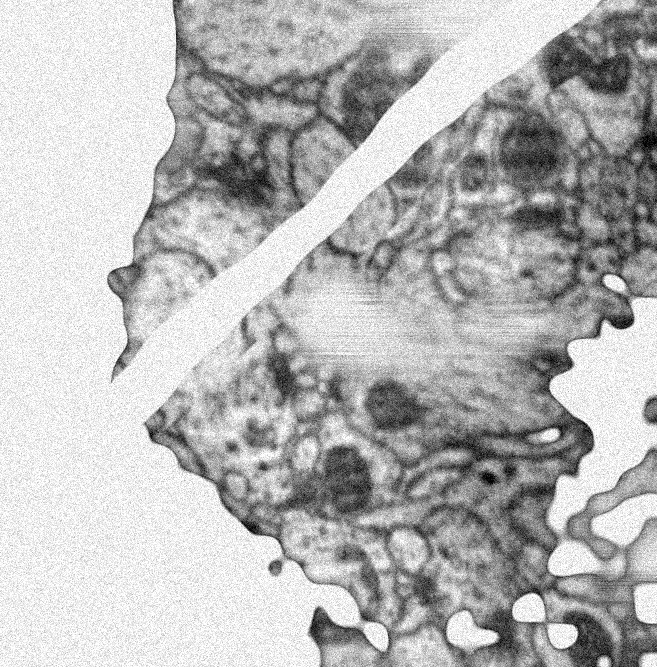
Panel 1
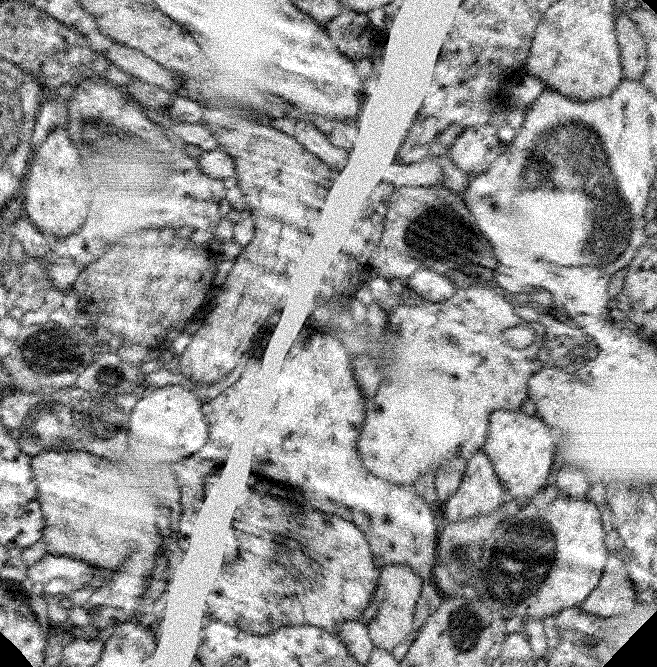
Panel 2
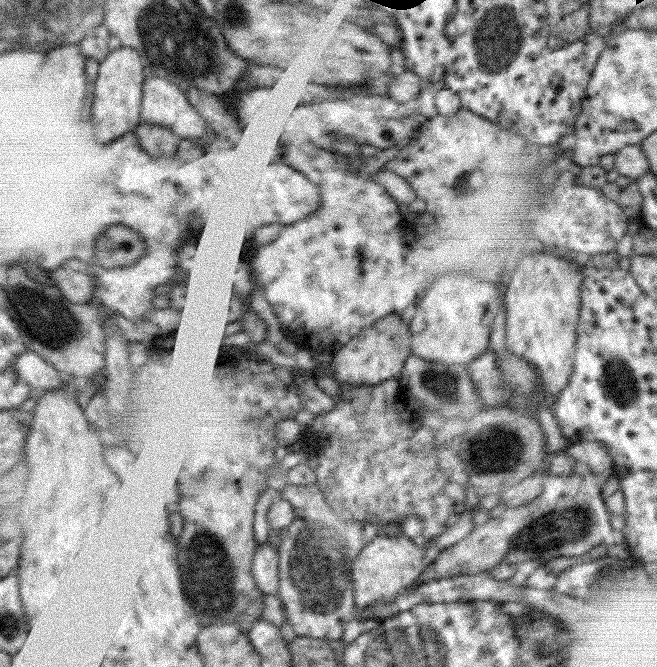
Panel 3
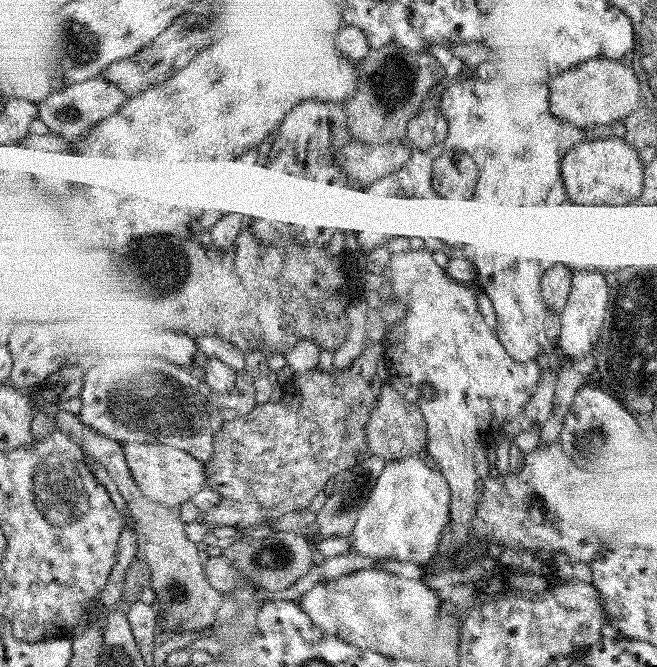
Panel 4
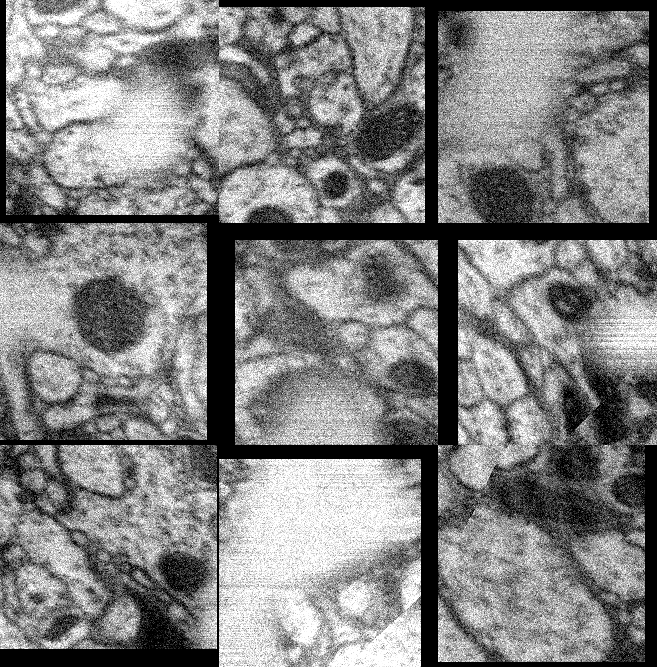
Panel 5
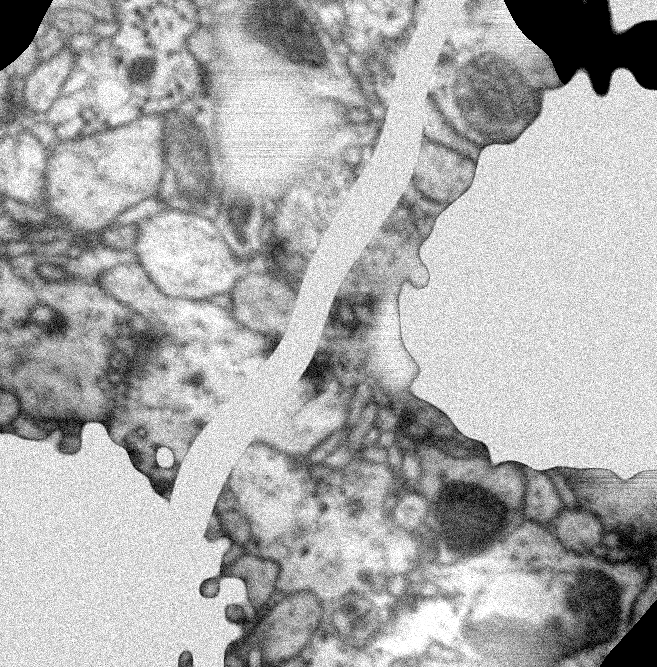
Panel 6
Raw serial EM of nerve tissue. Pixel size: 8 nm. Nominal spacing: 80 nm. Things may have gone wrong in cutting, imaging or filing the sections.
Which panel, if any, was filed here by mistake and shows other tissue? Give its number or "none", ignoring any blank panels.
5

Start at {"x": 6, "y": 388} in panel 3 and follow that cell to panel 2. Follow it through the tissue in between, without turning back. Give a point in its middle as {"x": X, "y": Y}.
{"x": 473, "y": 150}

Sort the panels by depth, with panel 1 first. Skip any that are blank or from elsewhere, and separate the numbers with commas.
1, 2, 6, 3, 4

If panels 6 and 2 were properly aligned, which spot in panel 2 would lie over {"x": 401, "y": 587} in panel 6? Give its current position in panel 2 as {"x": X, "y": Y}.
{"x": 533, "y": 313}

